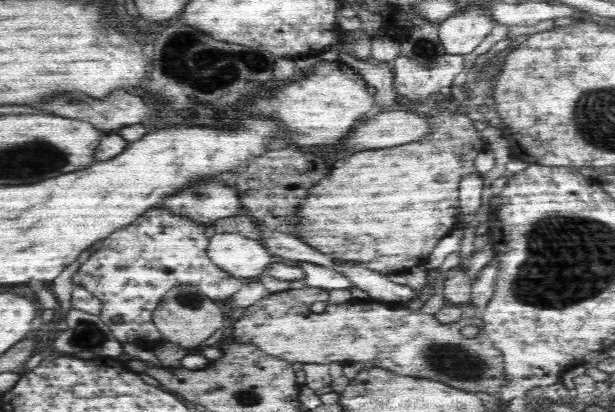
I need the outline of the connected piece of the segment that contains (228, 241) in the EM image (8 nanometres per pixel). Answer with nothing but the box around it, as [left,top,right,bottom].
[206,232,275,278]

